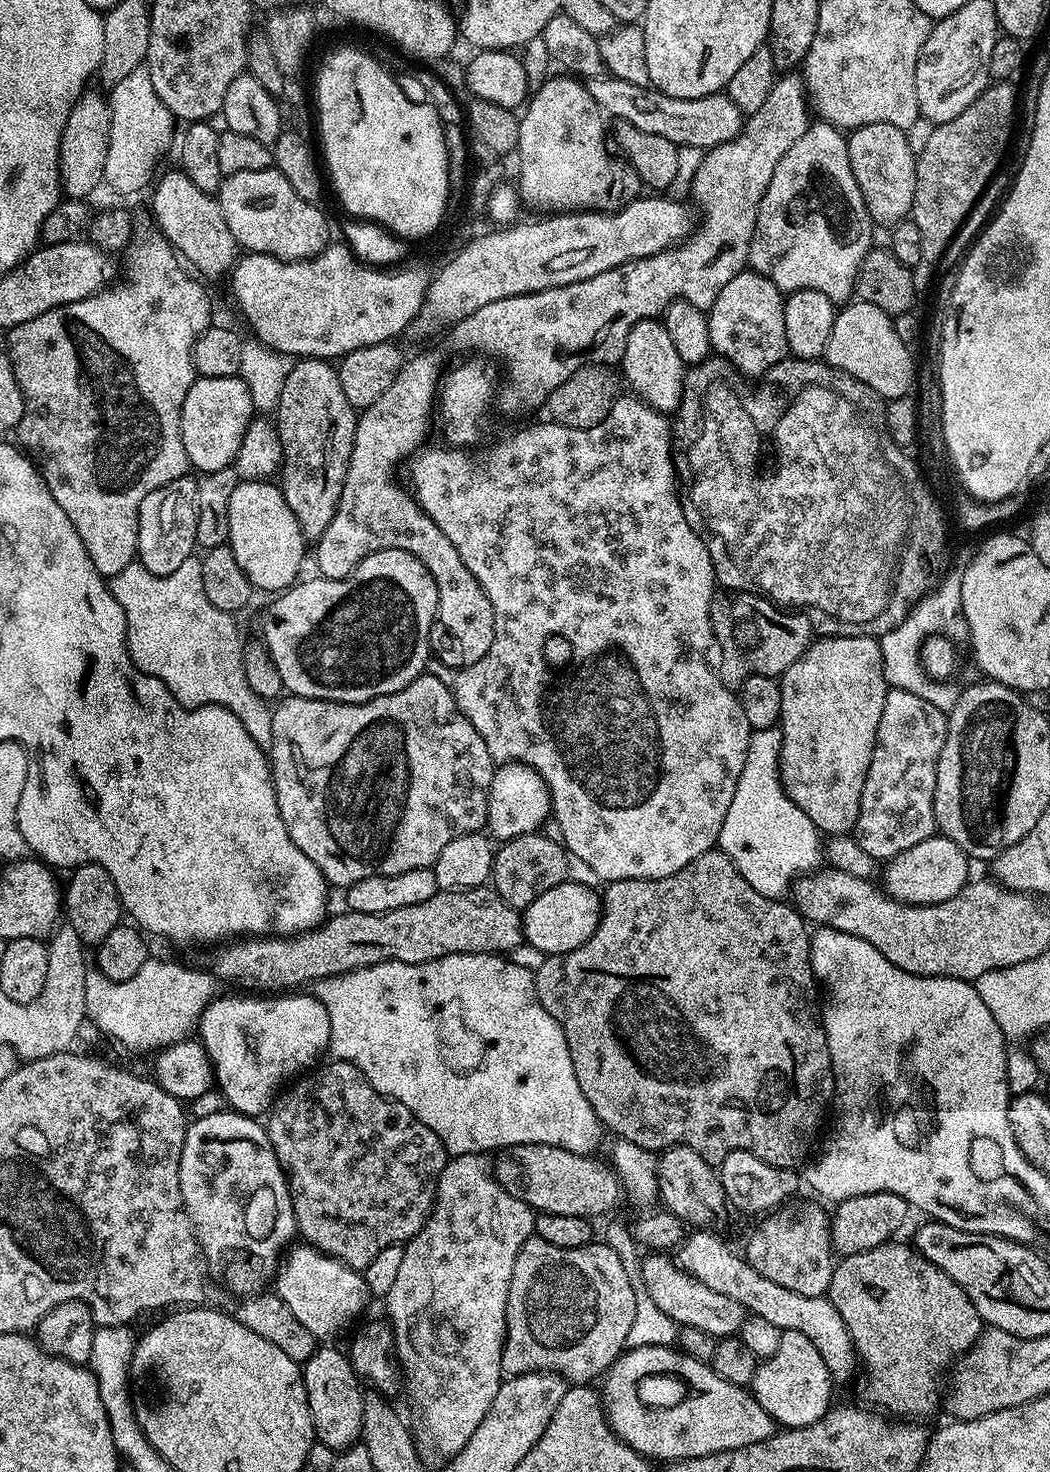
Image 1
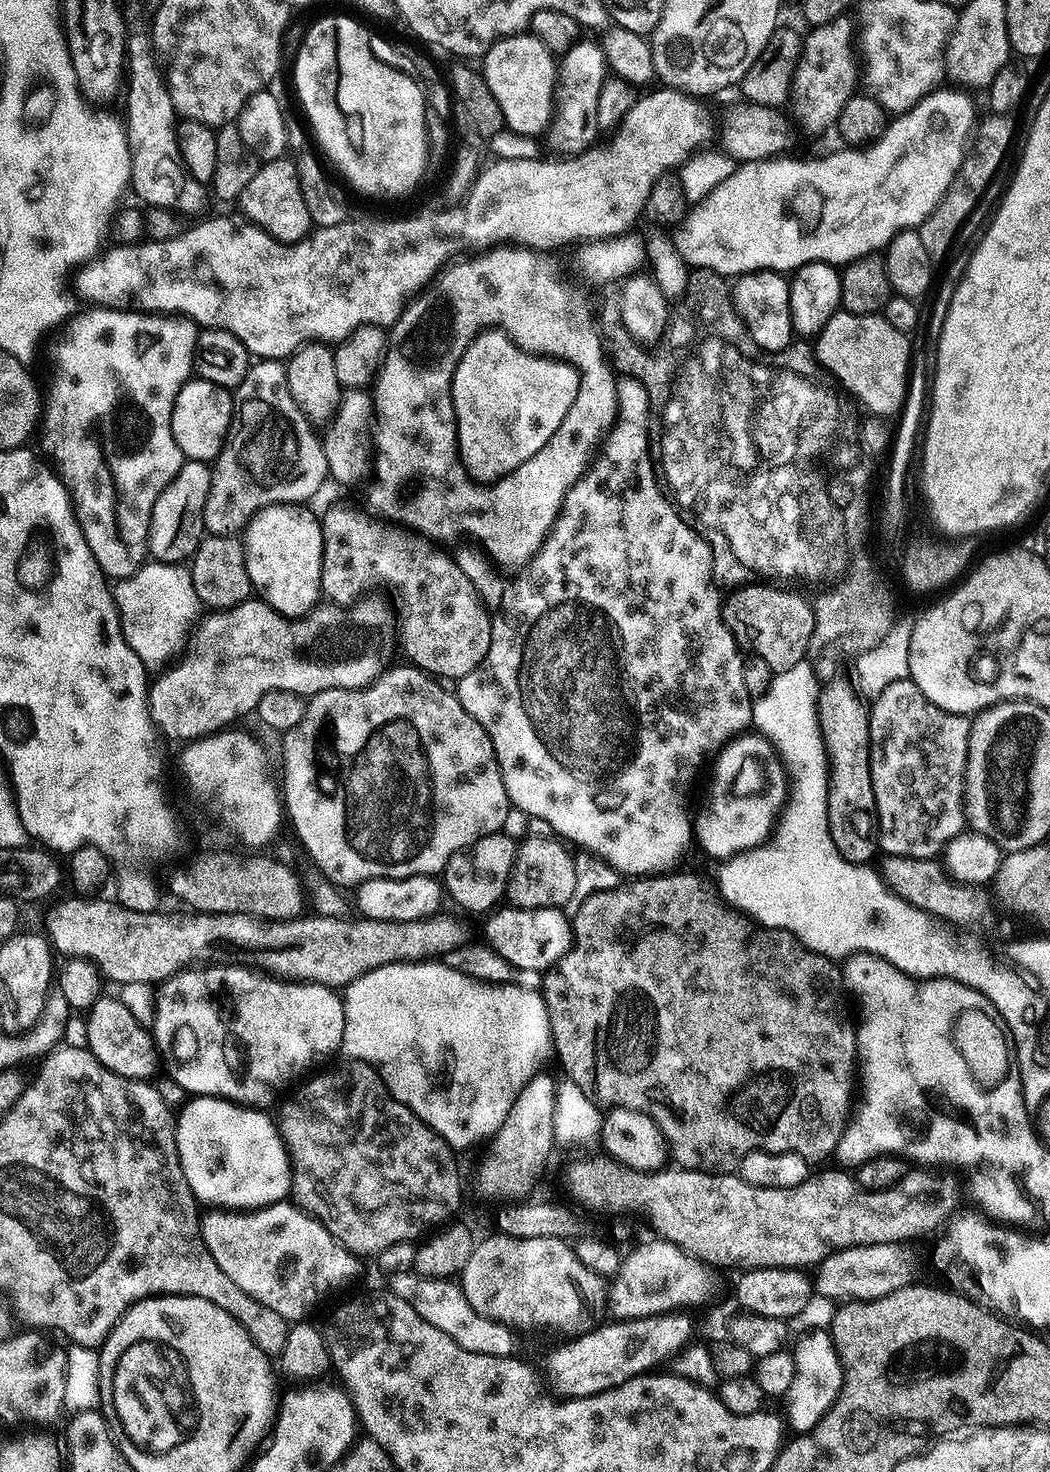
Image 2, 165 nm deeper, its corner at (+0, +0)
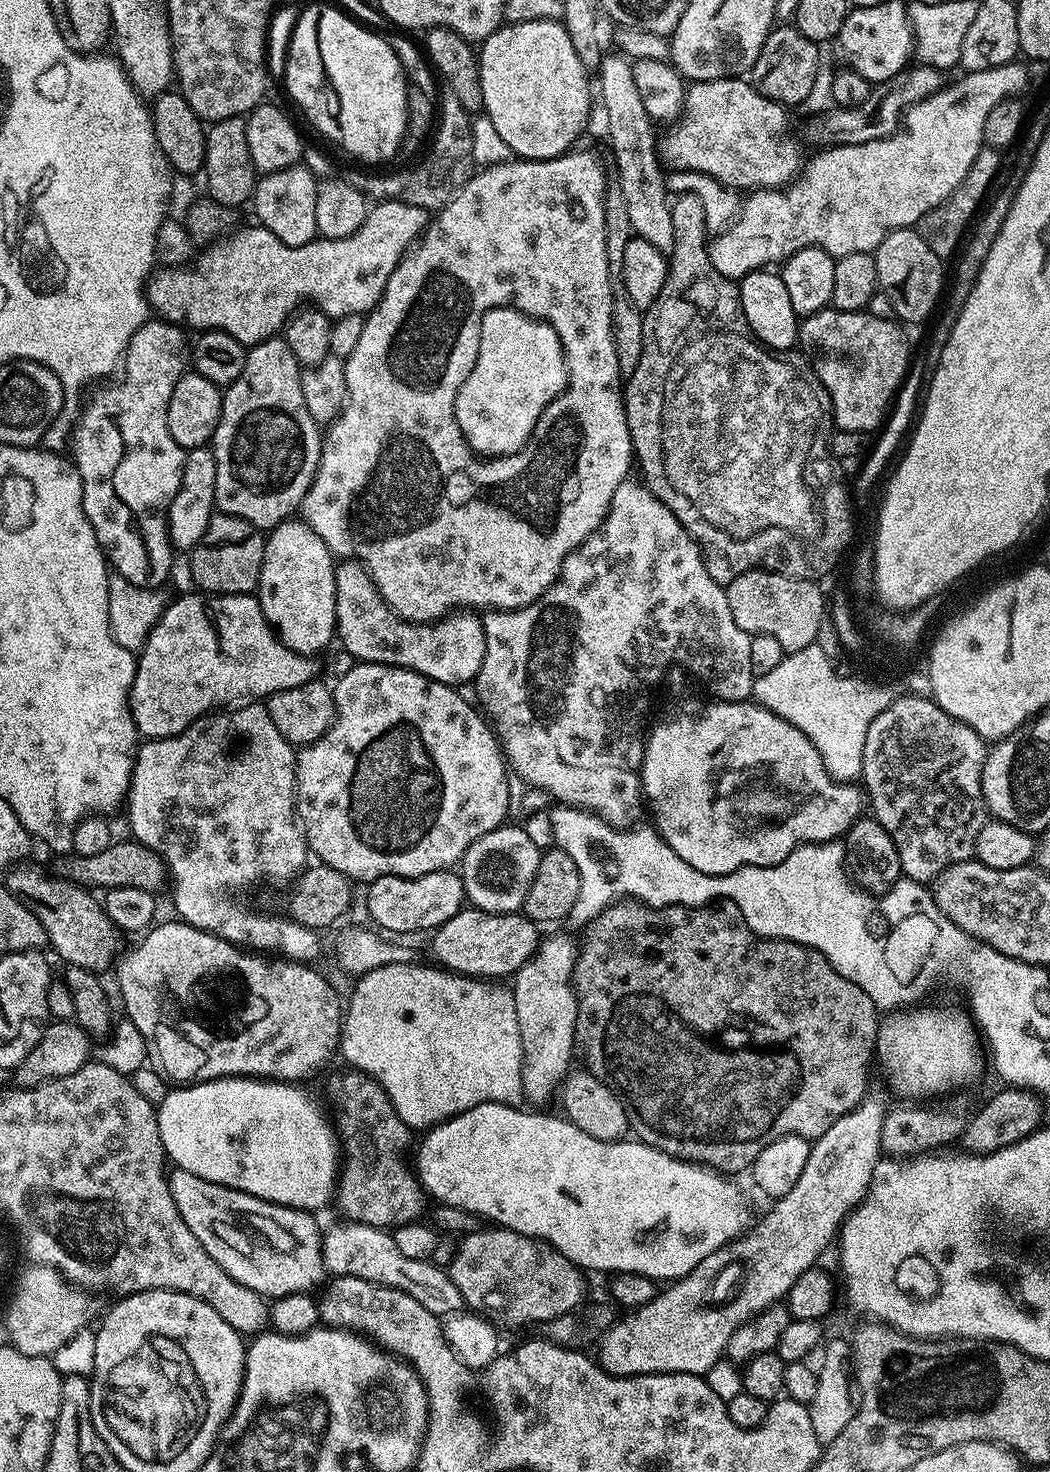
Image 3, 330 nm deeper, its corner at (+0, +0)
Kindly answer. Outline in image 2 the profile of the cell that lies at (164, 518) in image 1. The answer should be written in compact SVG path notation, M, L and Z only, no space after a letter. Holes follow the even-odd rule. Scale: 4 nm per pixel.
M185 459L178 474L158 494L152 507L152 517L148 527L148 550L153 561L162 564L180 564L187 561L198 550L204 539L204 507L210 494L212 469L203 460Z

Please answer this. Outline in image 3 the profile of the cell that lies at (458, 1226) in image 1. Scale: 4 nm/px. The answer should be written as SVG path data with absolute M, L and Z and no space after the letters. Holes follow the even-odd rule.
M545 935L541 939L539 948L536 953L524 963L515 974L514 979L511 981L510 987L512 990L512 997L514 998L514 1010L518 1014L518 1034L522 1042L522 1050L524 1051L524 1061L522 1062L522 1086L524 1087L524 1099L531 1102L533 1105L544 1106L548 1099L557 1095L558 1089L564 1083L564 1077L568 1074L569 1070L573 1067L572 1052L574 1056L574 1049L576 1048L576 1019L578 1018L578 1002L576 1001L576 989L574 987L574 977L576 974L576 958L578 955L578 944L571 940L568 936L548 936Z

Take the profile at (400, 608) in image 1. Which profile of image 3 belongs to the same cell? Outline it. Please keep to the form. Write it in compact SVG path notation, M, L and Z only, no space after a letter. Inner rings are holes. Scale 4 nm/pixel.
M192 590L189 596L180 596L173 604L171 601L165 607L159 622L150 630L136 660L134 682L128 690L128 710L141 737L176 736L201 716L253 698L267 698L276 692L290 690L317 679L316 663L313 657L302 656L290 650L276 638L255 595L217 596Z

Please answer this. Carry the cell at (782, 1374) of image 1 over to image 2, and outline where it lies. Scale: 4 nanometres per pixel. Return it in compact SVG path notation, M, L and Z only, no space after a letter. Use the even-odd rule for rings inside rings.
M816 1328L813 1332L806 1333L797 1342L796 1348L791 1349L791 1353L794 1360L794 1378L791 1379L788 1392L782 1397L785 1412L783 1415L786 1417L787 1427L793 1433L807 1434L814 1426L818 1426L818 1422L828 1413L830 1406L834 1406L844 1381L844 1371L832 1341L831 1331L824 1329L823 1332L822 1329Z

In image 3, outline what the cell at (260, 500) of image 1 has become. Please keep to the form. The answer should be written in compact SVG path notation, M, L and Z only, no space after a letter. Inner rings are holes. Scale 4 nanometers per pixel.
M289 518L283 520L278 527L271 529L267 533L264 541L264 561L262 562L262 570L260 571L260 583L258 585L258 599L262 606L262 614L268 619L268 623L272 625L276 638L281 640L290 650L294 650L302 656L319 657L319 652L327 646L328 643L333 643L336 636L336 595L334 594L334 574L336 573L336 564L332 551L326 546L326 542L322 542L322 538L318 538L318 534L314 534L314 530L310 530L310 526L305 524L299 518Z

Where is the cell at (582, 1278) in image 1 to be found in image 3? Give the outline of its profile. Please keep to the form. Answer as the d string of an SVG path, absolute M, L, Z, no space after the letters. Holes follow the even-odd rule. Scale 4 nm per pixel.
M484 1226L479 1232L470 1232L456 1248L452 1256L452 1265L447 1265L448 1277L458 1286L458 1294L462 1294L465 1305L473 1313L477 1313L497 1325L509 1324L512 1328L520 1328L523 1324L543 1325L549 1320L575 1313L575 1308L584 1300L585 1273L542 1240L532 1236L523 1236L509 1228Z

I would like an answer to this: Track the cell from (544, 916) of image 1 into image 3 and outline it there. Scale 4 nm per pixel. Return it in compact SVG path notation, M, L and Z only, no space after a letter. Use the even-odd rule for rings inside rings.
M465 906L450 922L431 933L430 944L432 940L432 956L436 959L433 961L444 970L473 978L512 978L536 953L541 939L536 921L523 914L484 912L481 908Z

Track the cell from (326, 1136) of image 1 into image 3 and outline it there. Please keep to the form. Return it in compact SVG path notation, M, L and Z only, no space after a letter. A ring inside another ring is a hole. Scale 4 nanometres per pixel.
M344 1070L328 1084L328 1096L332 1099L331 1111L334 1113L334 1127L340 1137L342 1145L342 1163L340 1175L336 1181L335 1207L340 1207L340 1212L345 1221L374 1226L385 1230L395 1230L402 1224L411 1224L419 1221L424 1212L426 1193L420 1187L416 1173L403 1160L404 1151L409 1148L414 1140L413 1129L409 1128L394 1110L388 1095L382 1090L380 1083L370 1078L365 1072Z

